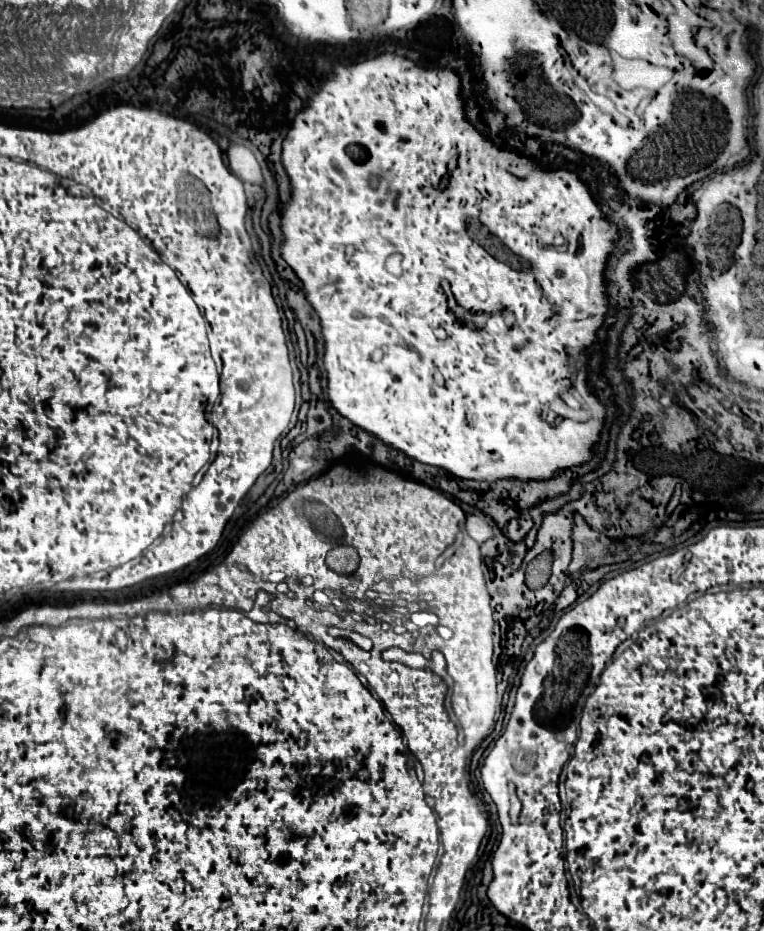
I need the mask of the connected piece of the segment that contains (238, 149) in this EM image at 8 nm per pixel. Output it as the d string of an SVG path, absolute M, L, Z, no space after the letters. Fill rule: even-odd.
M231 145L227 151L227 159L229 159L231 173L237 175L241 181L247 181L251 185L261 185L261 187L265 185L263 175L261 175L261 167L247 147Z

